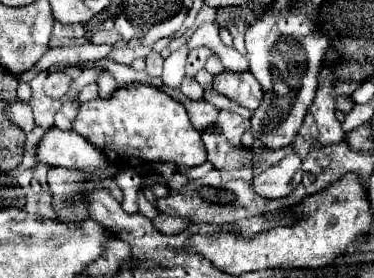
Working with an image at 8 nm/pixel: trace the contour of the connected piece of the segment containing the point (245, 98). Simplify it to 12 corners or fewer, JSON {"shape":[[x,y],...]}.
{"shape":[[223,71],[213,89],[251,111],[263,101],[251,71]]}

